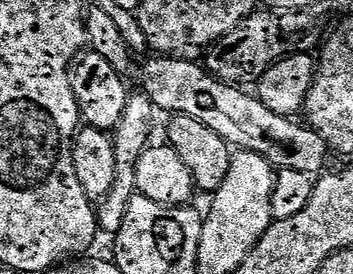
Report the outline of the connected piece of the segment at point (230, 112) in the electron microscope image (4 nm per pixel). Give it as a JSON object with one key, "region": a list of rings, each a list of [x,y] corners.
{"region":[[[160,54],[157,60],[144,64],[144,86],[142,92],[152,100],[156,110],[178,116],[198,118],[202,126],[210,126],[233,149],[258,153],[279,170],[302,170],[309,174],[325,171],[324,163],[330,157],[330,149],[316,131],[299,119],[274,114],[251,91],[234,84],[223,84],[199,63],[191,64],[191,59],[177,58],[171,54]]]}

